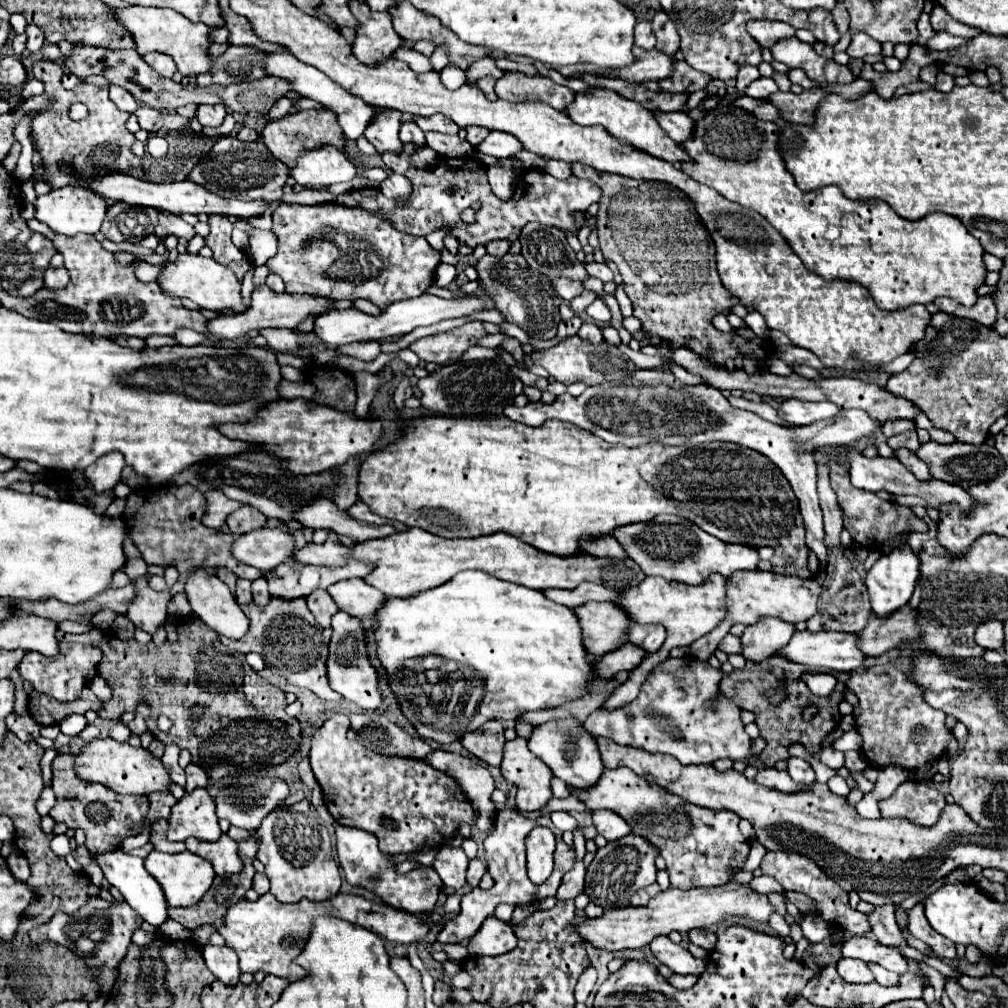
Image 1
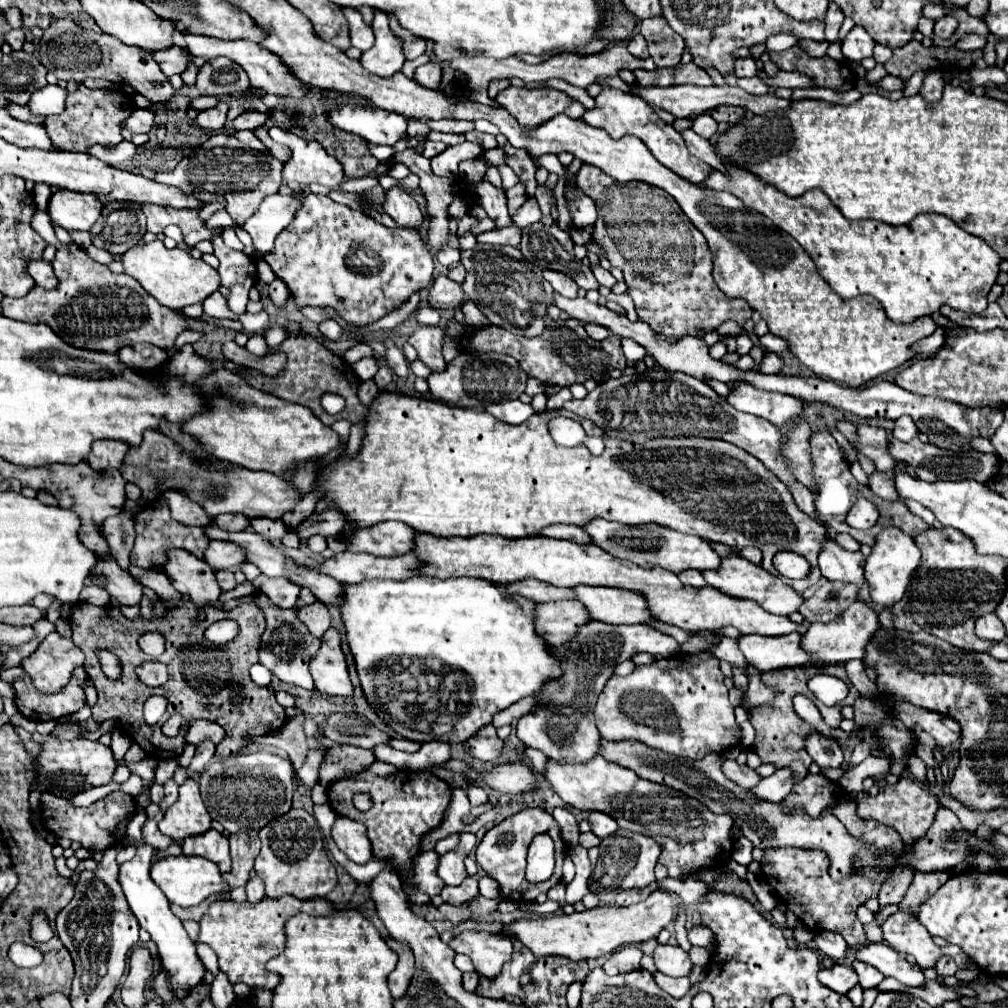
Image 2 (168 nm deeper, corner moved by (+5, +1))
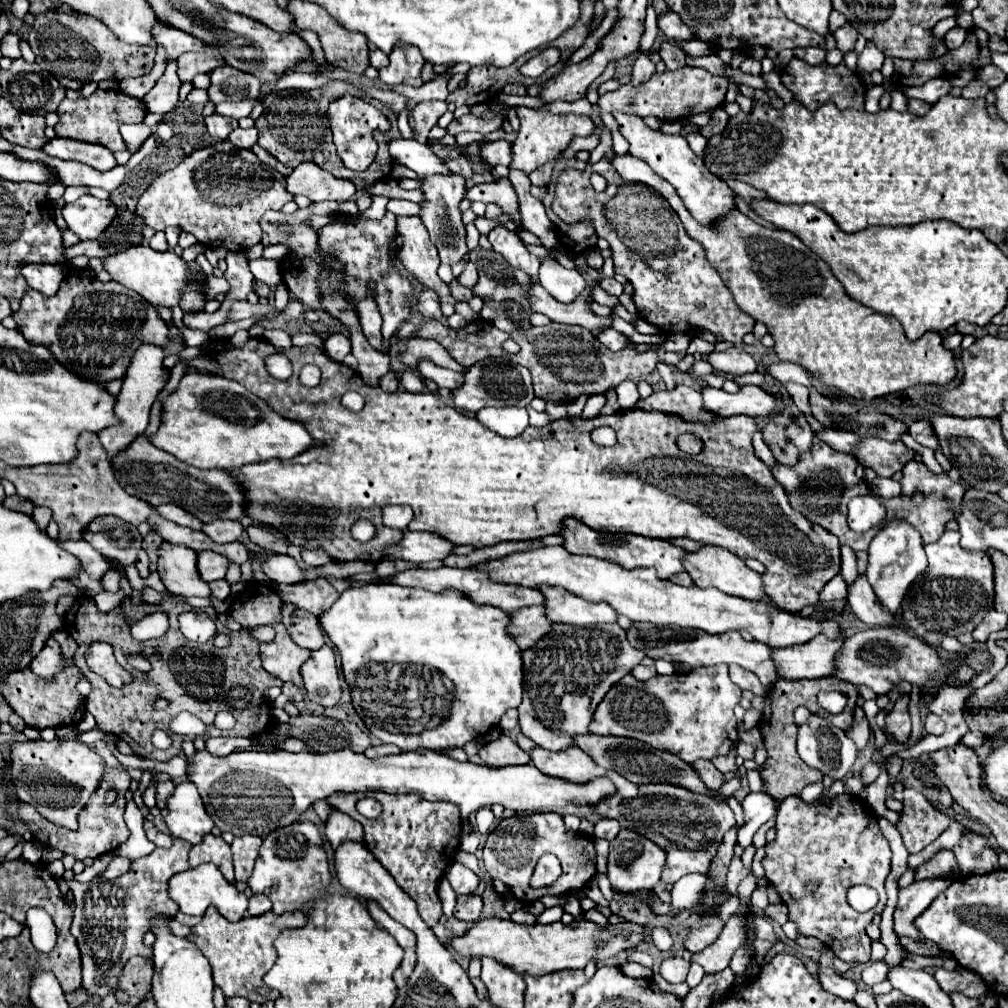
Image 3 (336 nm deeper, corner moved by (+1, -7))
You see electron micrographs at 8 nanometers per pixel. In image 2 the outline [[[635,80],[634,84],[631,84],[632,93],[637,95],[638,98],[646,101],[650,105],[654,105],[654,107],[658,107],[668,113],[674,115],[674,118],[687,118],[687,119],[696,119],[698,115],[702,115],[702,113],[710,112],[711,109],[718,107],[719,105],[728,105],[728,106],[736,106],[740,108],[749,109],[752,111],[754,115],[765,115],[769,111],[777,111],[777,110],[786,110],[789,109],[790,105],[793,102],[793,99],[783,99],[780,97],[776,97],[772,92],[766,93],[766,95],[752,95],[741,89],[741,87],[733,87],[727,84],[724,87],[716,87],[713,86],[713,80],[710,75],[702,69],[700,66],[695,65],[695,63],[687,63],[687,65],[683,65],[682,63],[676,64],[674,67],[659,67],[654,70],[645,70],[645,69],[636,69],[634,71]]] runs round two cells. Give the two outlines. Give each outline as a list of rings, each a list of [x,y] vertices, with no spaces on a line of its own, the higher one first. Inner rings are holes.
[[[695,63],[676,64],[674,67],[659,67],[654,70],[636,69],[634,71],[637,85],[643,87],[673,87],[690,84],[696,86],[713,86],[710,75]]]
[[[636,82],[631,84],[632,93],[637,95],[638,98],[646,101],[654,107],[658,107],[668,113],[674,115],[674,118],[687,118],[696,119],[698,115],[702,113],[710,112],[711,109],[718,107],[719,105],[736,106],[740,108],[749,109],[754,115],[765,115],[769,111],[786,110],[789,109],[793,102],[793,99],[783,99],[776,97],[772,92],[766,93],[766,95],[752,95],[741,89],[741,87],[733,87],[727,84],[724,87],[716,86],[696,86],[690,84],[676,85],[673,87],[643,87],[643,85],[637,85]]]

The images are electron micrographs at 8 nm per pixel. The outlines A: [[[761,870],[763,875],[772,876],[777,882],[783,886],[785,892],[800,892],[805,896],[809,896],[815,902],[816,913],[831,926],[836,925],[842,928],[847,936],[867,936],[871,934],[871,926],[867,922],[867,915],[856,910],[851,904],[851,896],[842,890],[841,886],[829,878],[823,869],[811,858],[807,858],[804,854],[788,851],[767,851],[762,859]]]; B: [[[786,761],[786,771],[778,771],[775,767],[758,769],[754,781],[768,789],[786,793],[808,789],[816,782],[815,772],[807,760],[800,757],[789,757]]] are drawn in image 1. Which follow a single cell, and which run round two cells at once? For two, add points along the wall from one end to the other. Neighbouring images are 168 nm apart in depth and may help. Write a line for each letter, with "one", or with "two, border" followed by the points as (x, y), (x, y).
A: one
B: two, border (786, 770), (788, 776), (795, 784), (808, 786)

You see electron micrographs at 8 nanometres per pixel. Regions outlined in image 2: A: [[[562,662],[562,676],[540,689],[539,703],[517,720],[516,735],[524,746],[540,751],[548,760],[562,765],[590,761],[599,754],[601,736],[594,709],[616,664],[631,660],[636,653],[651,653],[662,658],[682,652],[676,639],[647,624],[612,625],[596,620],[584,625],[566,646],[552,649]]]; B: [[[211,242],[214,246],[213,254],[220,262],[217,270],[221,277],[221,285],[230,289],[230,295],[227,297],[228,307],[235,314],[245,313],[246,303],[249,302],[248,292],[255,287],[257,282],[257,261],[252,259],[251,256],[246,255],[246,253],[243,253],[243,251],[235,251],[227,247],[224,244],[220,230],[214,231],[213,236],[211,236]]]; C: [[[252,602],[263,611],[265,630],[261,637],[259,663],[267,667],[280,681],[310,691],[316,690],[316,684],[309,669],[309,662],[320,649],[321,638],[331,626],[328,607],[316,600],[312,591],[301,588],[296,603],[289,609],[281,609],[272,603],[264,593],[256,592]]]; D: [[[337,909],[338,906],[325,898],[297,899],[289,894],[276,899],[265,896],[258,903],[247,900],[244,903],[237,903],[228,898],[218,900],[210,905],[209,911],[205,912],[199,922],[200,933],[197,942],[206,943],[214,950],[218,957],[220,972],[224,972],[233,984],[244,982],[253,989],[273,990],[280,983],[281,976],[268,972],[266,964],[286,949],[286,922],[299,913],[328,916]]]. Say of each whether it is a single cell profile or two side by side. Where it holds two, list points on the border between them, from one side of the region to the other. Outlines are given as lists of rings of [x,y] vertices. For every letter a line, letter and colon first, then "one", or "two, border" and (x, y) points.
A: one
B: one
C: two, border (317, 600), (303, 605), (296, 612), (296, 615), (313, 636), (320, 638)
D: one

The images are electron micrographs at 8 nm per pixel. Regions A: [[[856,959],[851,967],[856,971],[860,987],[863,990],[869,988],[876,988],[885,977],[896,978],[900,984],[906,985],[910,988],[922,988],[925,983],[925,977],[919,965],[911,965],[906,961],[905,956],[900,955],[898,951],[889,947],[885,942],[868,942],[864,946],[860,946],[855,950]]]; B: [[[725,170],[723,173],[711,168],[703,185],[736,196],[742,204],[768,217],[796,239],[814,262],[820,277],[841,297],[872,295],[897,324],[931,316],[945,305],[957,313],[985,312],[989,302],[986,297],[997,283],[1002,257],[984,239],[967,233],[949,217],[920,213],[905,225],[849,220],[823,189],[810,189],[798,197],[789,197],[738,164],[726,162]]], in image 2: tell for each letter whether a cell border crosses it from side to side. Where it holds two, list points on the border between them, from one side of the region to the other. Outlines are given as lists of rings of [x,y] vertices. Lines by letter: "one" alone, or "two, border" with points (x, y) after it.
A: two, border (857, 960), (862, 960), (867, 964), (875, 966), (885, 976)
B: one

